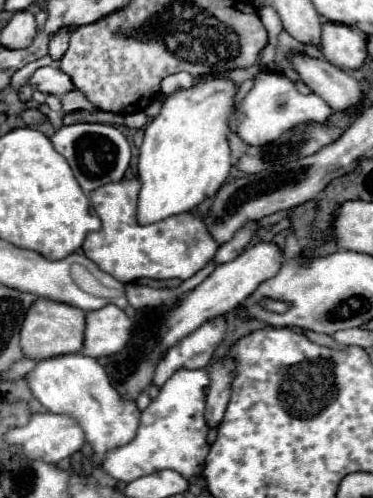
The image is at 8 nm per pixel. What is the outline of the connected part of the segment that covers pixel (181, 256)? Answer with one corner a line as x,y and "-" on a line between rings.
122,178
118,182
110,182
90,192
90,202
96,214
102,220
102,230
90,232
82,244
84,254
110,276
118,278
118,282
134,282
138,278
166,280
180,278
188,280
198,270
202,270
216,254
218,244
210,238
210,232
204,224
204,214
176,214
164,218
162,222
154,222
148,226
138,224
136,208
138,208
138,178

